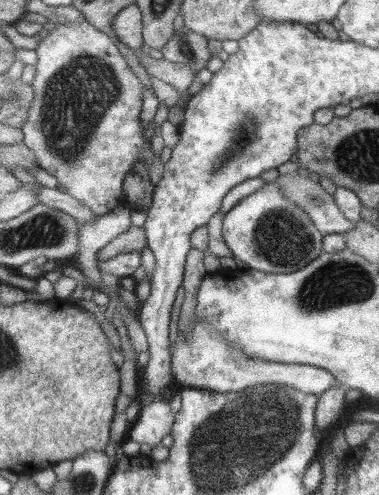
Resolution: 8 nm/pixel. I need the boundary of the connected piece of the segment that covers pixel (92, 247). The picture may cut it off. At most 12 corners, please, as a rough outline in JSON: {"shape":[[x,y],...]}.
{"shape":[[129,204],[77,223],[78,267],[99,292],[98,251],[133,226]]}

